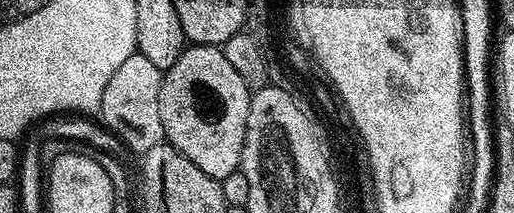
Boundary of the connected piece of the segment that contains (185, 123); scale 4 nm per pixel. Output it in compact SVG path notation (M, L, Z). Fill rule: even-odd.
M189 45L182 51L179 61L170 71L164 72L159 93L159 117L163 121L165 139L178 151L183 153L203 173L218 181L225 179L241 166L241 154L245 144L247 113L251 92L243 85L243 77L235 73L235 68L227 62L227 57L217 45Z

